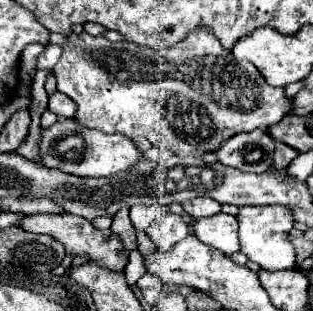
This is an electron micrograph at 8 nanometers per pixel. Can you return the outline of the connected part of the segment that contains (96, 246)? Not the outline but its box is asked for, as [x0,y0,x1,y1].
[20,214,128,272]

